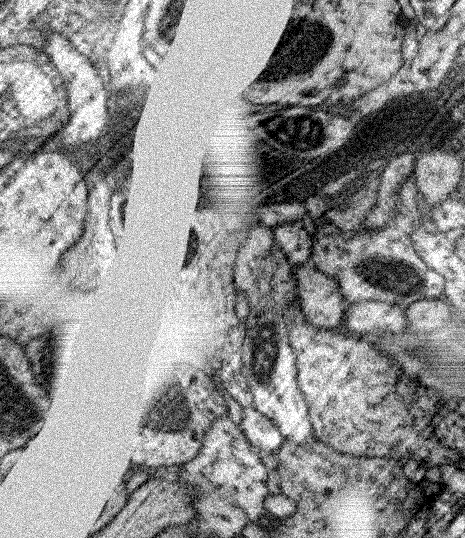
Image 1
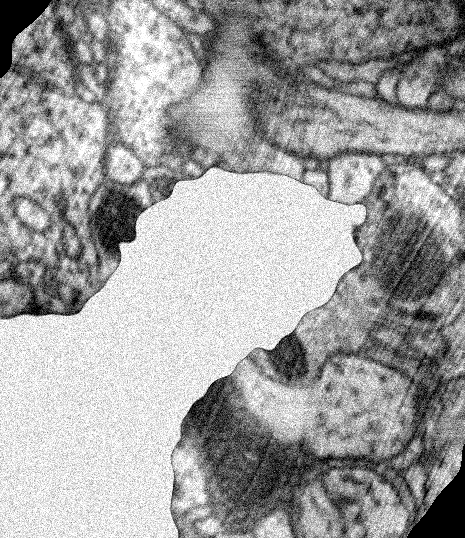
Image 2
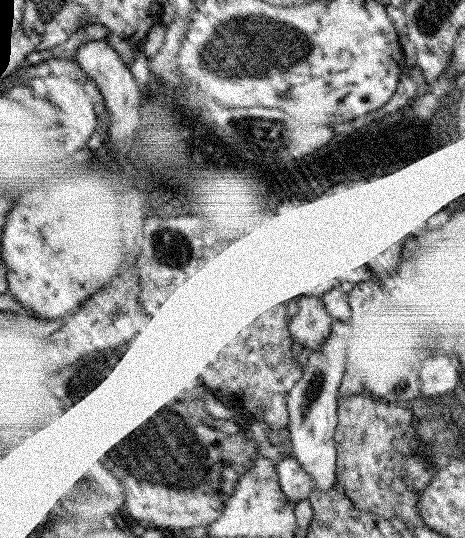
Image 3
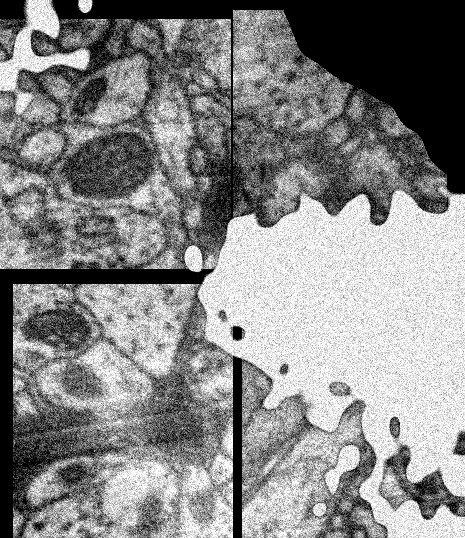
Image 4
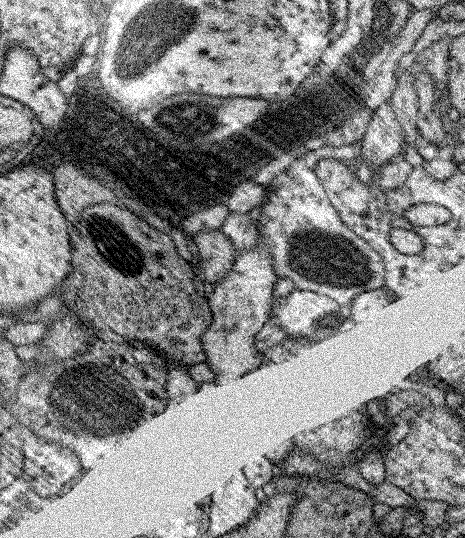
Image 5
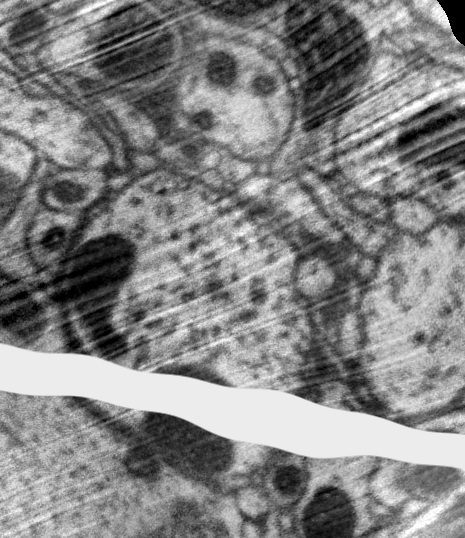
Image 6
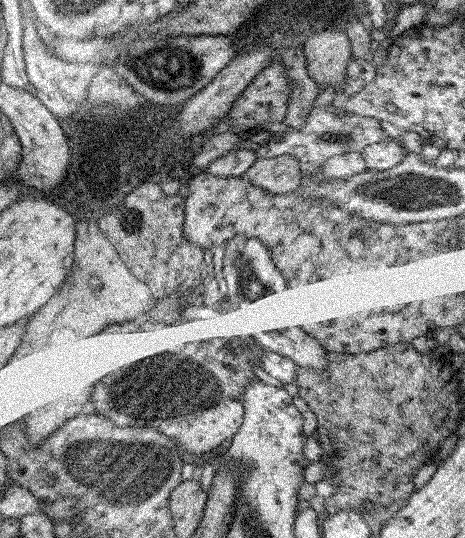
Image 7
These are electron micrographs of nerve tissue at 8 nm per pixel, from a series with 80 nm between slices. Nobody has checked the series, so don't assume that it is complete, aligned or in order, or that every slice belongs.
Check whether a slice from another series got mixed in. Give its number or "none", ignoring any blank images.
6

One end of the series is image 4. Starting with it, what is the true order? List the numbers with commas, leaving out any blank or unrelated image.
4, 2, 5, 3, 1, 7

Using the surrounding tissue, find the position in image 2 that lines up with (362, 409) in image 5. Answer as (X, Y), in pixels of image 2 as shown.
(179, 152)

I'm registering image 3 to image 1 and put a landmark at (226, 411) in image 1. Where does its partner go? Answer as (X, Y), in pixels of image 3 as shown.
(262, 471)

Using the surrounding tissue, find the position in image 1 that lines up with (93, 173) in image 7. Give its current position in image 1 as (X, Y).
(117, 165)

